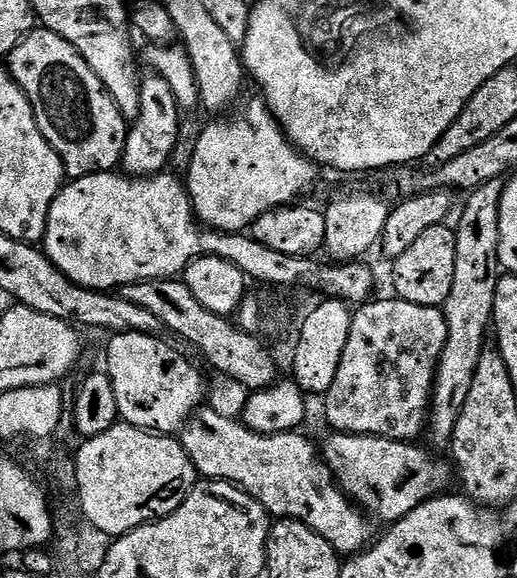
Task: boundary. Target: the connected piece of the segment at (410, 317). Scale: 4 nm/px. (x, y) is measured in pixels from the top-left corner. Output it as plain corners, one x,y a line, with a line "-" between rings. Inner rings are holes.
395,296
376,301
363,303
353,313
350,340
346,340
346,352
342,352
338,376
334,376
334,384
330,384
323,399
324,414
332,425
331,429
341,434
369,434
375,438
412,442
425,433
430,417
436,366
448,335
444,311
435,306
410,304

